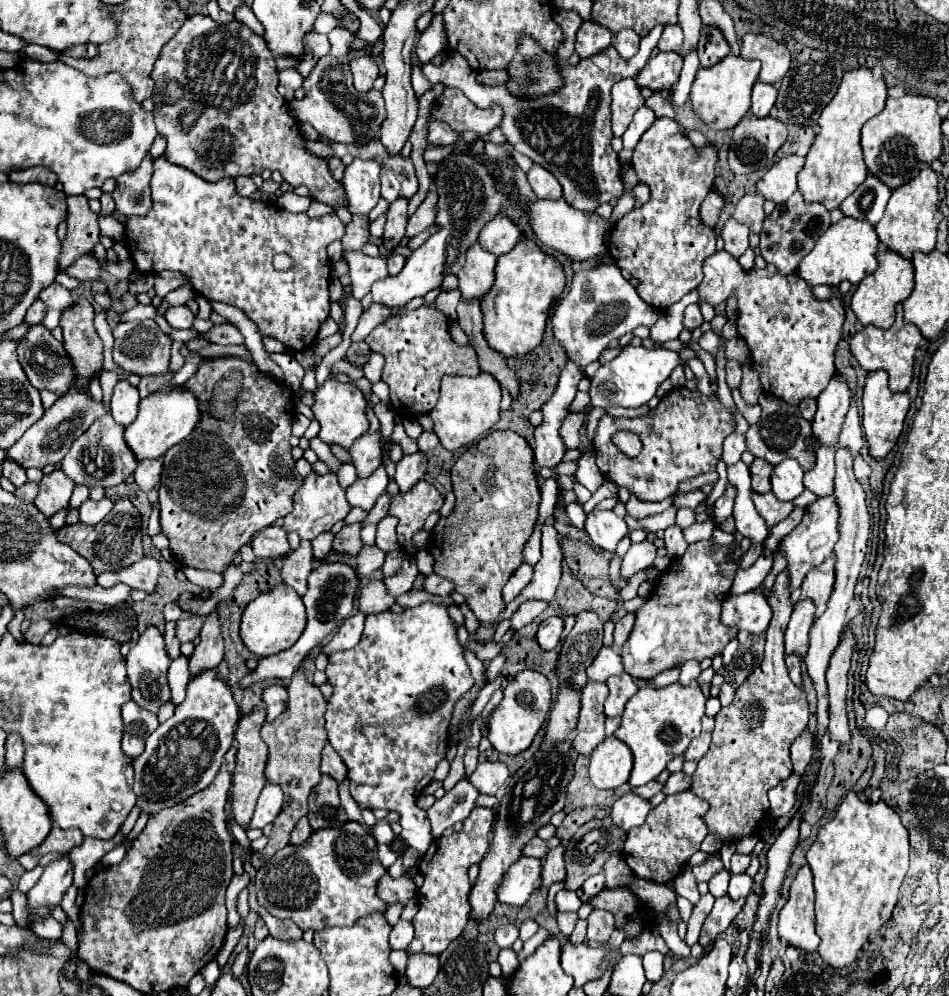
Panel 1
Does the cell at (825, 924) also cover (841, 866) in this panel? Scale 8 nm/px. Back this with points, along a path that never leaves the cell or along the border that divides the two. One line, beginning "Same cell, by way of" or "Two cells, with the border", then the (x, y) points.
Same cell, by way of (838, 893)

